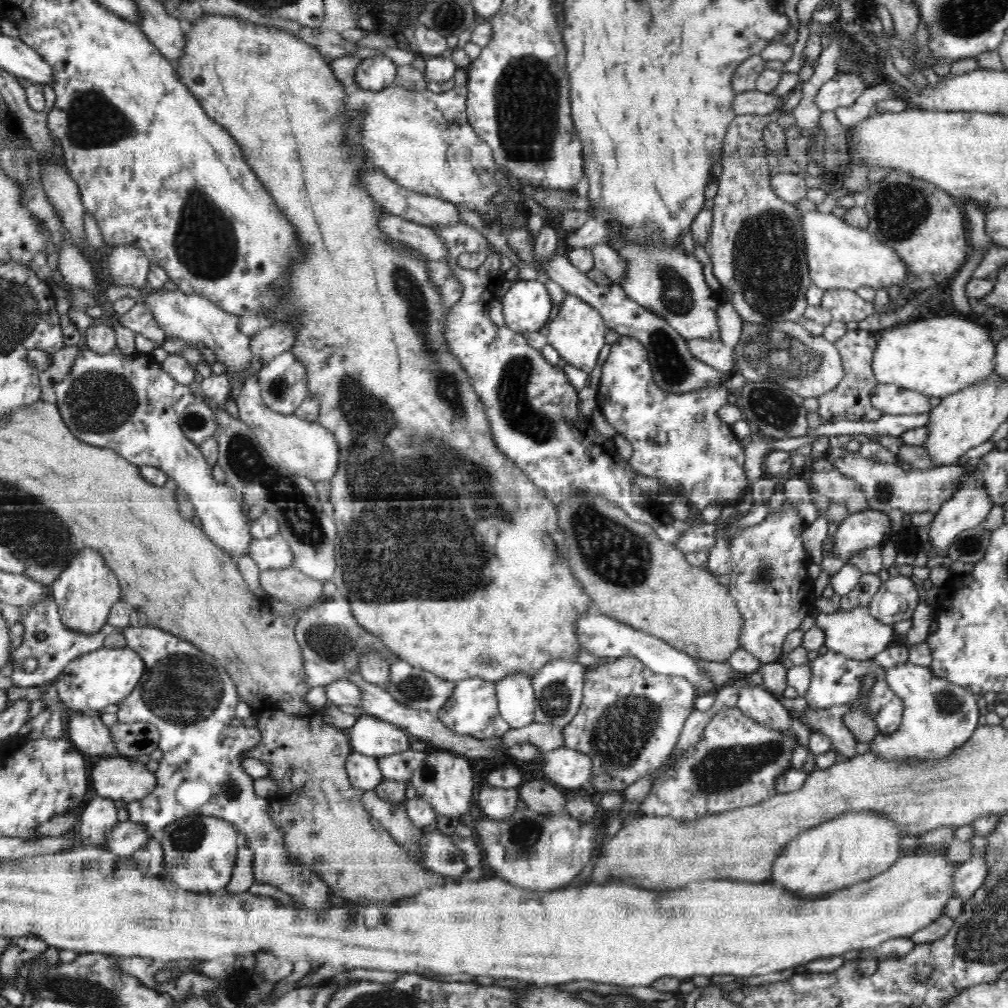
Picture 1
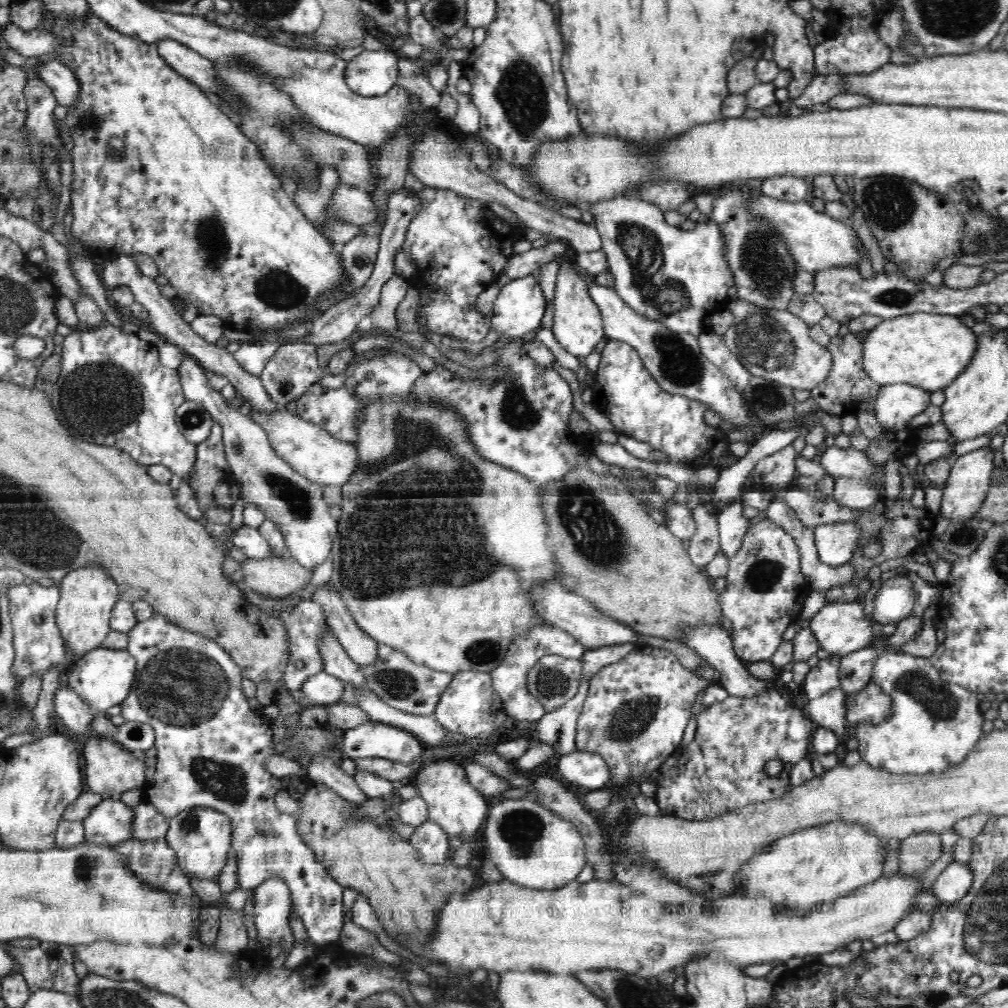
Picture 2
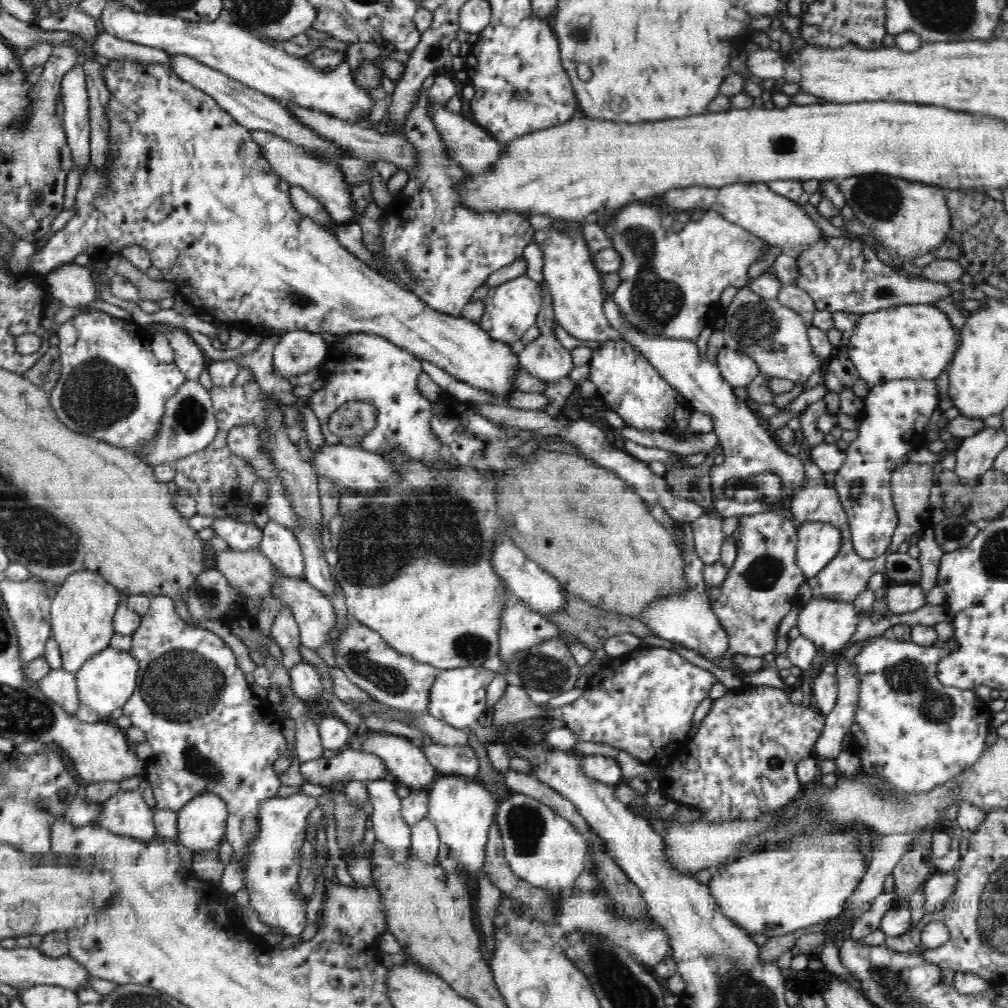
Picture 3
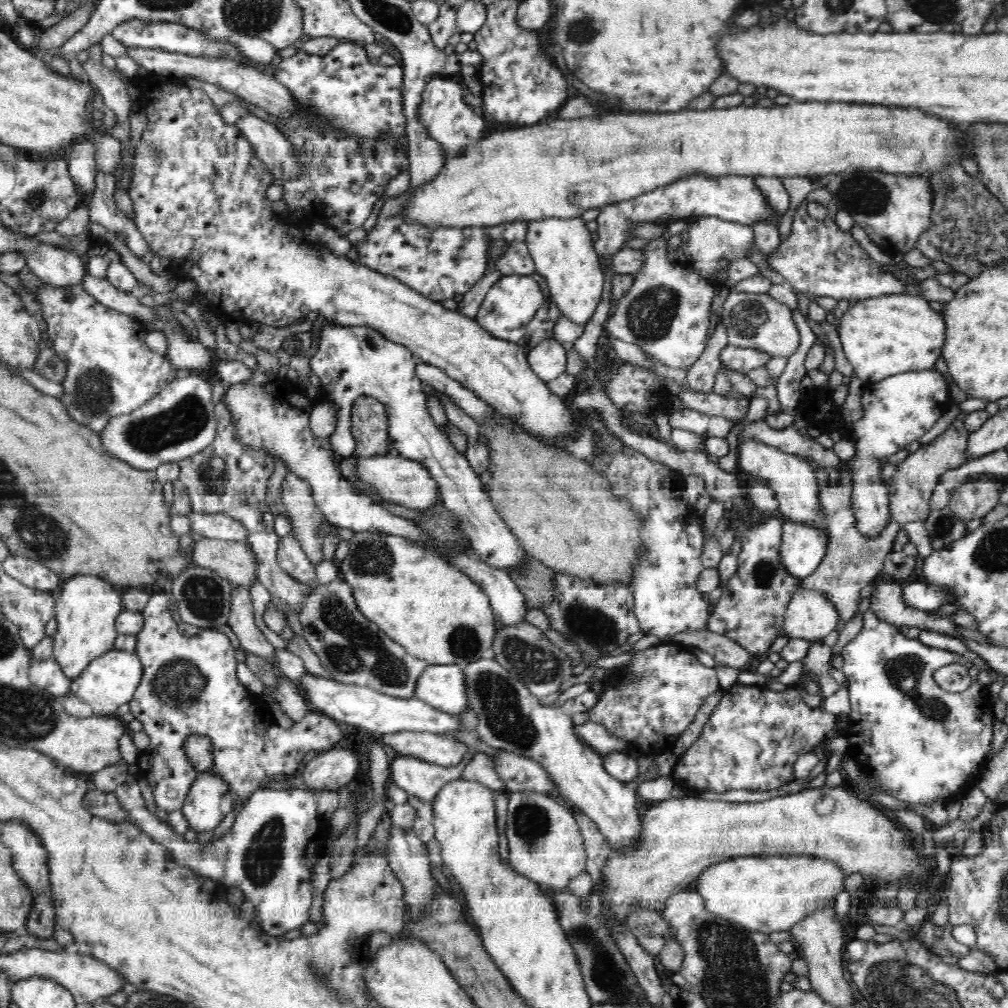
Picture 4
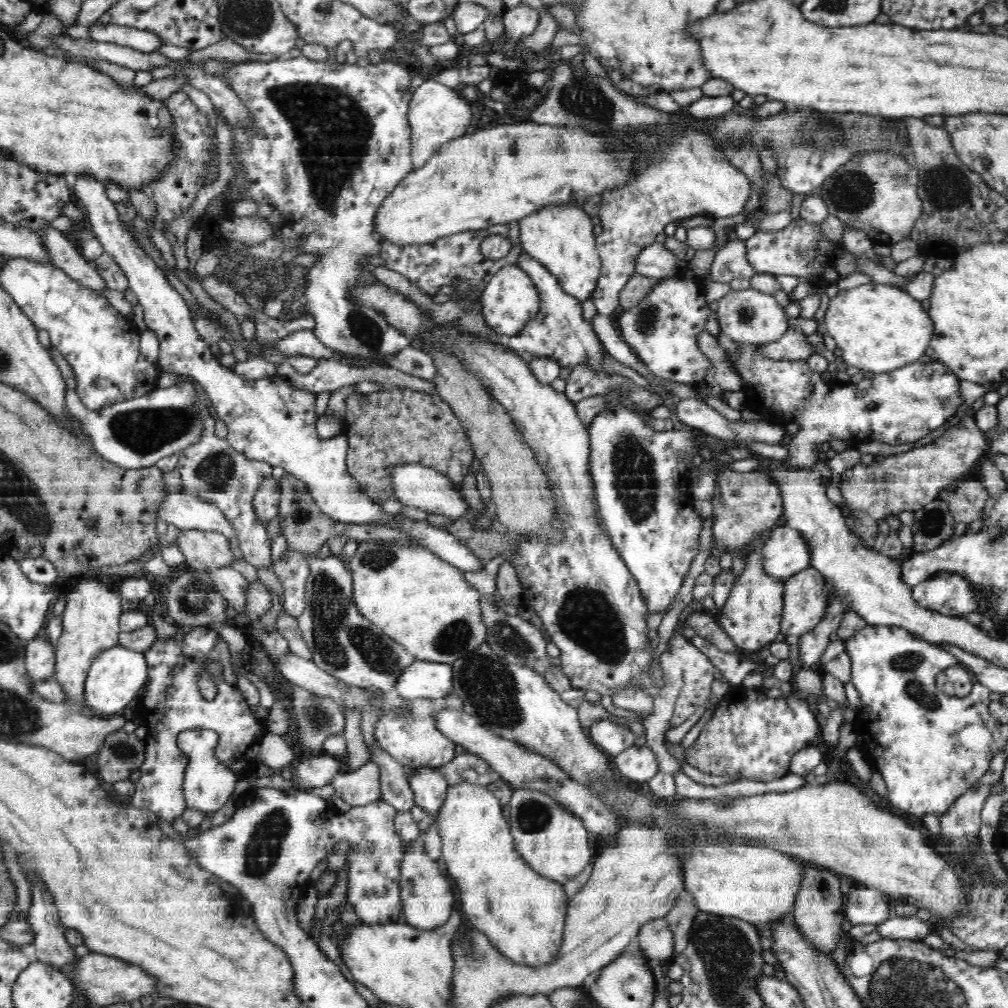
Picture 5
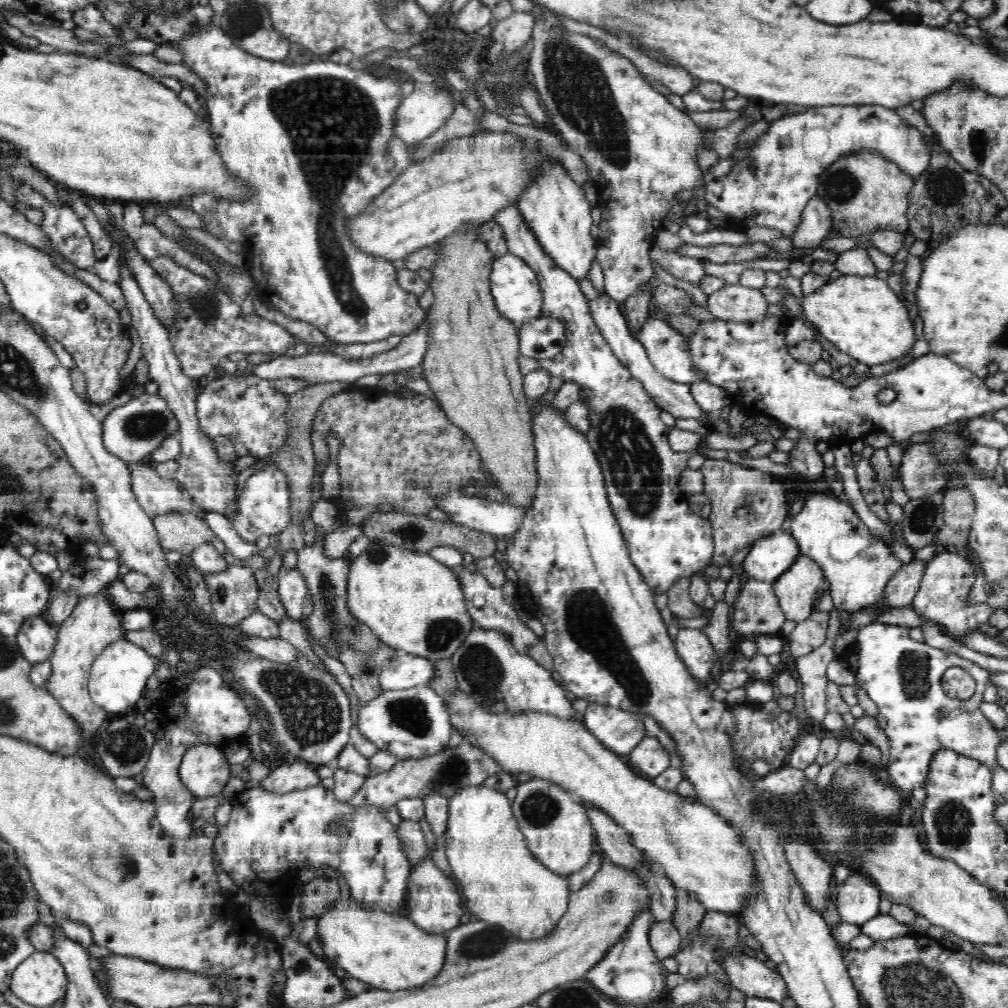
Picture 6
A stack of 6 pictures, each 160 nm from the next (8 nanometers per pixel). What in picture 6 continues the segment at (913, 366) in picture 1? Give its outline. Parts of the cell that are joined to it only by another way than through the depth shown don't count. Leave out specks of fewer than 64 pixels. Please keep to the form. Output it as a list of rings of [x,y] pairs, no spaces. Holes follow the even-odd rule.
[[[844,273],[840,280],[826,286],[820,285],[814,292],[804,295],[802,310],[814,330],[842,353],[869,368],[906,356],[912,352],[920,337],[911,301],[896,295],[886,280],[875,276],[860,278],[853,273]]]

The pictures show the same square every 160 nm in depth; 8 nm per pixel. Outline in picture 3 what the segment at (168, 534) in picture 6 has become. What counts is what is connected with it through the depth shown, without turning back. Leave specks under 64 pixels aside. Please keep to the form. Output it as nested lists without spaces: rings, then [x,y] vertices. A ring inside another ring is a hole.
[[[227,548],[216,552],[215,560],[215,568],[241,595],[251,599],[271,596],[277,570],[273,570],[271,560],[260,549],[240,552]]]

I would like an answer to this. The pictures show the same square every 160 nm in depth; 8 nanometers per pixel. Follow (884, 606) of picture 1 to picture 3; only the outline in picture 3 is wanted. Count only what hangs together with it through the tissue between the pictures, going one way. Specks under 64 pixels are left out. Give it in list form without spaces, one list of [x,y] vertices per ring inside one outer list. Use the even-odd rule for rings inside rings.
[[[896,581],[884,597],[887,609],[892,614],[914,612],[927,604],[925,590],[908,581]]]

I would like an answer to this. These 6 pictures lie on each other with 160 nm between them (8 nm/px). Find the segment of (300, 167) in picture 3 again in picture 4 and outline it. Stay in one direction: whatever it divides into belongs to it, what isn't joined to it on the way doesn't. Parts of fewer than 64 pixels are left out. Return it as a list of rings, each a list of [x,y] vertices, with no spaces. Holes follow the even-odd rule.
[[[243,114],[235,126],[246,135],[256,156],[266,165],[269,176],[277,181],[299,173],[298,162],[291,156],[290,142],[274,125],[254,114]]]

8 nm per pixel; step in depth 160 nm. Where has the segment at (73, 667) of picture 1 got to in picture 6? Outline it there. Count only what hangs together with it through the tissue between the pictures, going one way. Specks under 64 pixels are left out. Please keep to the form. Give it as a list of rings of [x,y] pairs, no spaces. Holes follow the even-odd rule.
[[[122,638],[108,644],[93,660],[88,679],[91,699],[108,713],[123,713],[134,706],[146,688],[148,678],[154,674],[156,659],[140,646]]]

